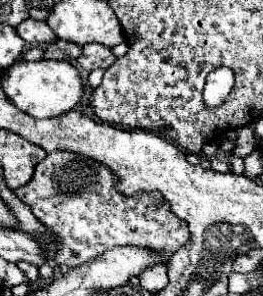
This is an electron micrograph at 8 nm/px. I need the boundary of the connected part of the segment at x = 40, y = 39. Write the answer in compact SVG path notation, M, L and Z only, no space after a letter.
M25 20L17 26L17 34L31 46L43 46L49 44L51 40L55 40L55 32L49 28L47 22L39 22L39 20Z

